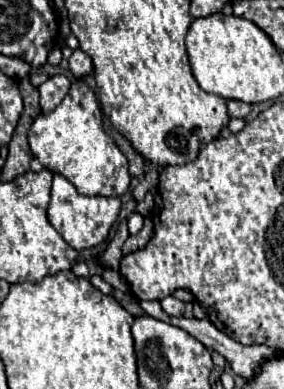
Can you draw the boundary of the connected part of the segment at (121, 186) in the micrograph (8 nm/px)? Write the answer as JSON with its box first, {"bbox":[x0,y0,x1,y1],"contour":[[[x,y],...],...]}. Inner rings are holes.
{"bbox":[29,80,131,196],"contour":[[[75,80],[63,102],[47,112],[39,114],[29,128],[29,146],[33,158],[37,158],[49,172],[65,176],[79,194],[85,196],[121,196],[129,190],[131,176],[127,158],[103,130],[101,106],[95,92],[83,82]]]}

